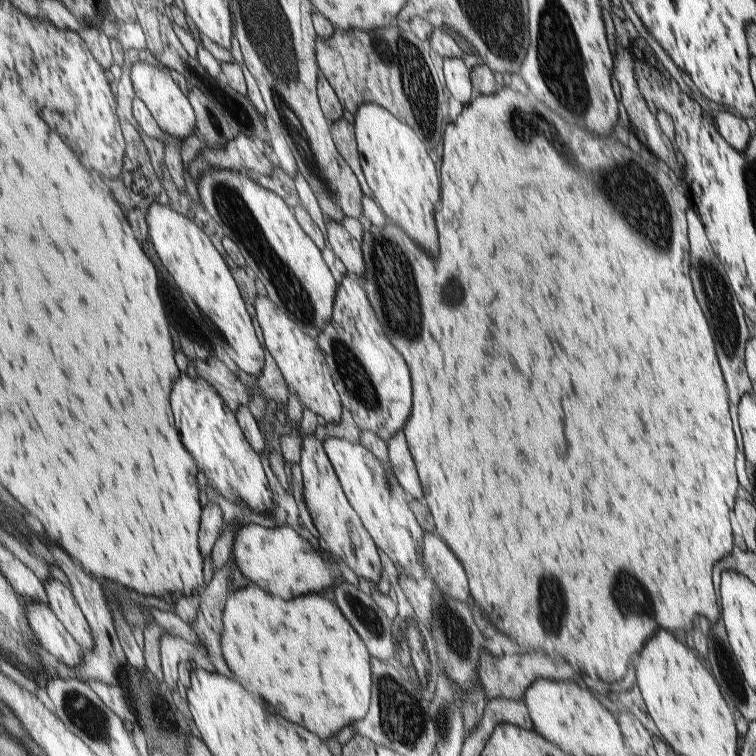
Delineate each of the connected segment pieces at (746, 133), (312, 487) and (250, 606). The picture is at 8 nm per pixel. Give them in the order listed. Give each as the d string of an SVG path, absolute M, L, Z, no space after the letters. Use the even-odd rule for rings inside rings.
M721 108L717 111L715 125L722 138L731 144L738 152L743 153L750 142L750 129L746 119L737 112Z
M312 434L304 436L301 446L299 465L303 476L305 503L321 540L328 545L329 551L336 558L346 562L358 578L362 577L370 583L380 582L382 566L380 566L375 539L368 534L367 527L352 508L326 448L322 448L322 442Z
M252 583L229 593L223 612L221 647L224 662L234 674L232 679L244 688L248 686L246 690L250 690L252 696L264 698L264 702L278 714L284 714L284 718L316 730L320 738L328 738L342 726L362 720L370 710L372 680L368 649L340 608L320 594L282 600Z

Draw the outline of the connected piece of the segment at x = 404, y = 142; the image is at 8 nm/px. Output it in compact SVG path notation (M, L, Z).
M364 103L355 112L355 138L360 155L360 166L370 186L374 200L383 210L389 222L394 222L410 238L428 250L428 254L438 254L438 226L434 226L436 205L440 202L440 158L432 152L432 142L420 138L410 126L398 120L391 112L376 103Z

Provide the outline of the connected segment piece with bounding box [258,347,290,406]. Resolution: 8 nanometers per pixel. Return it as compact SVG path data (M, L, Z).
M267 347L264 348L264 354L266 354L266 366L264 366L263 372L258 376L260 392L262 392L264 398L271 401L273 406L276 404L286 405L290 393L288 385L276 364L276 360L270 356Z

